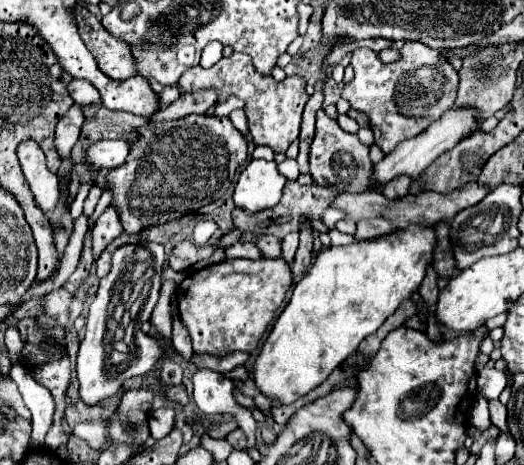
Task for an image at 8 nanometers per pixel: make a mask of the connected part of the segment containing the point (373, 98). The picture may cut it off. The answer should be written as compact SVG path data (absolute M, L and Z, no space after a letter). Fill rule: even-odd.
M405 42L399 60L391 64L381 62L379 54L369 48L357 48L357 52L353 52L351 66L355 70L355 78L345 84L341 98L369 116L375 144L385 154L393 152L399 142L425 132L455 102L459 84L455 68L449 64L443 52L433 50L421 42Z

